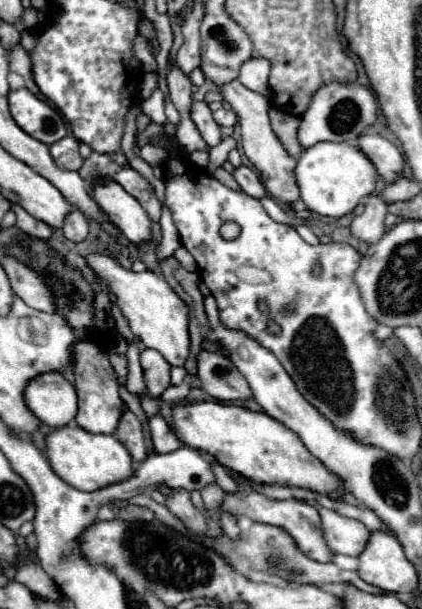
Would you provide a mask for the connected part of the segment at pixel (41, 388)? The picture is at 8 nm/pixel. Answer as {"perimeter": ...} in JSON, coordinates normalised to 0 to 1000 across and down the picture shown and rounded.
{"perimeter":[[[126,611],[92,614],[69,624],[55,644],[64,670],[121,703],[145,703],[168,696],[182,680],[182,647],[178,637],[145,617]]]}

